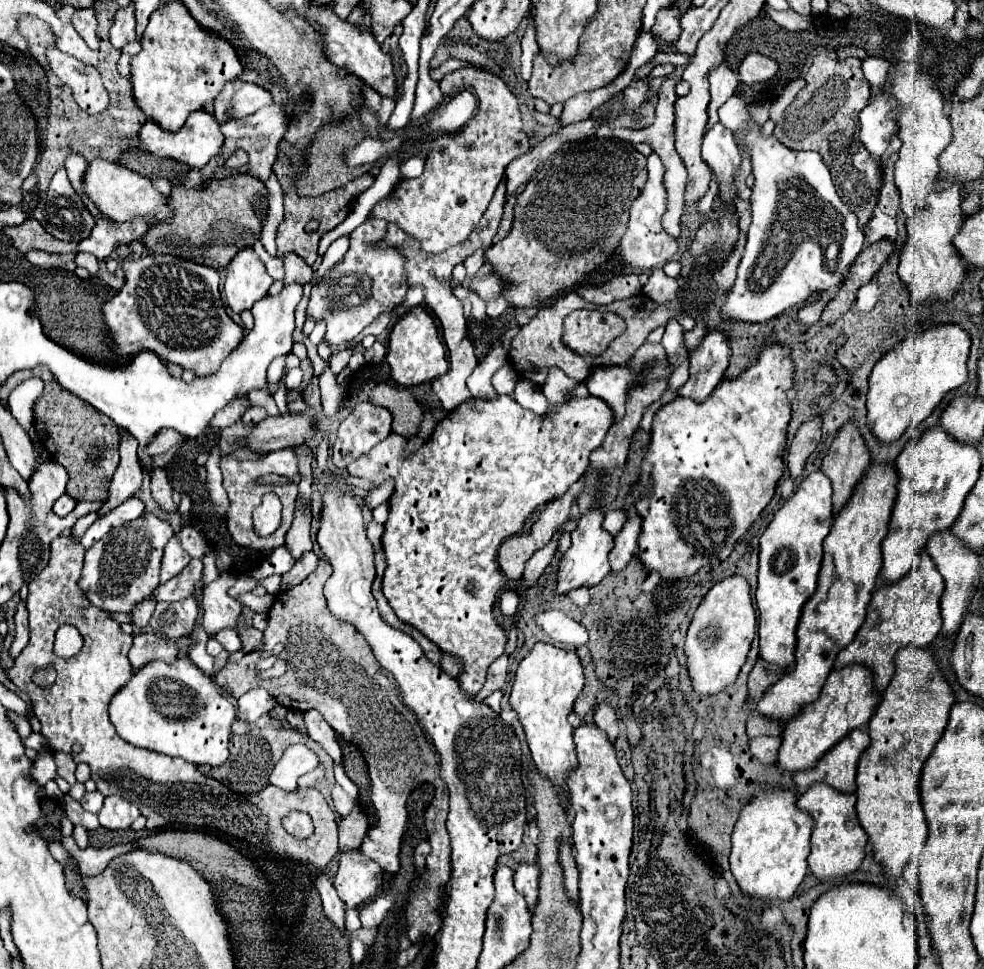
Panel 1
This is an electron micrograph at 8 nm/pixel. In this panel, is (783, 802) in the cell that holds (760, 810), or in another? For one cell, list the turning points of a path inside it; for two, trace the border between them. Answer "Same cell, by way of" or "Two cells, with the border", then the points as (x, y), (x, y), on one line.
Same cell, by way of (771, 812)

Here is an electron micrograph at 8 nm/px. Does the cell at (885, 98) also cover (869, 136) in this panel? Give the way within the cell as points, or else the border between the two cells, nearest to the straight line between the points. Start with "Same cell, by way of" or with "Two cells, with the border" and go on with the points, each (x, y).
Same cell, by way of (875, 117)

